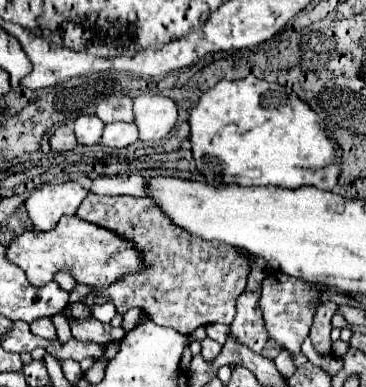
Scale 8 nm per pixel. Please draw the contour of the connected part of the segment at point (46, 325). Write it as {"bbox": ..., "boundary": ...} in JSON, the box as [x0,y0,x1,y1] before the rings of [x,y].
{"bbox":[31,318,57,340],"boundary":[[[39,318],[39,320],[33,320],[31,324],[31,332],[35,332],[37,336],[41,338],[47,338],[47,340],[55,340],[57,334],[55,334],[55,326],[49,318]]]}

